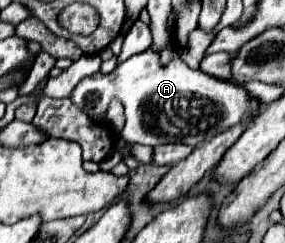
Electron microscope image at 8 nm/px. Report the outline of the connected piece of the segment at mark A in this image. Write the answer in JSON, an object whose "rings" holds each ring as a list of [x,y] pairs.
{"rings":[[[145,51],[127,59],[109,75],[95,73],[83,79],[71,95],[71,101],[81,111],[101,119],[105,117],[111,99],[119,99],[125,105],[127,123],[123,127],[123,139],[127,143],[149,147],[163,143],[199,147],[209,137],[237,125],[247,113],[259,113],[259,101],[239,85],[215,79],[199,69],[191,69],[181,59],[173,59],[163,67],[155,51]]]}

